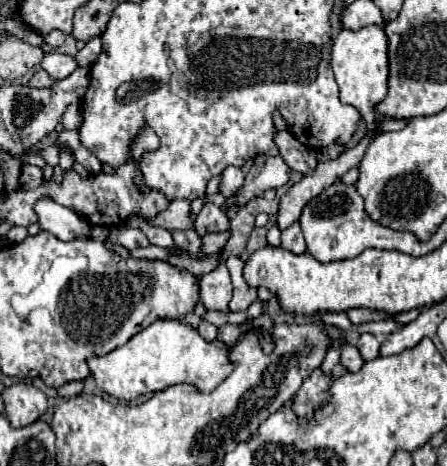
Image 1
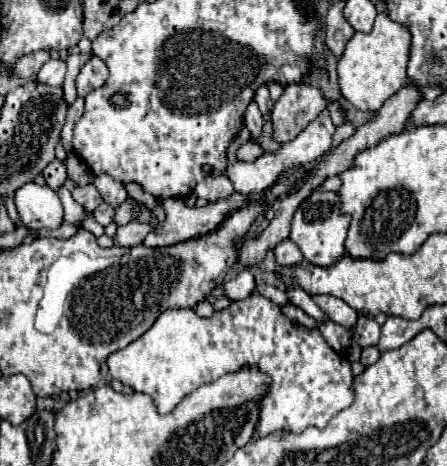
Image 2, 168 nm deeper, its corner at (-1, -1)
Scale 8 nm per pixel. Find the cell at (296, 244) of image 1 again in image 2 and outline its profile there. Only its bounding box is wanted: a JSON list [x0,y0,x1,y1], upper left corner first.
[274,241,302,267]

